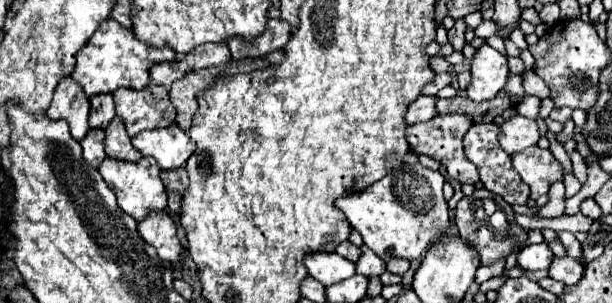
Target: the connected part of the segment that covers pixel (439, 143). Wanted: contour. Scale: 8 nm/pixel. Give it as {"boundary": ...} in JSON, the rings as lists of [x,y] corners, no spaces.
{"boundary":[[[451,113],[445,114],[445,116],[437,114],[429,122],[407,126],[407,142],[417,156],[425,154],[425,156],[437,160],[441,166],[445,166],[447,174],[453,180],[457,180],[459,184],[477,184],[479,170],[469,158],[465,158],[465,150],[463,150],[463,136],[471,128],[471,124],[473,122],[471,122],[471,118],[467,118],[467,114]]]}

